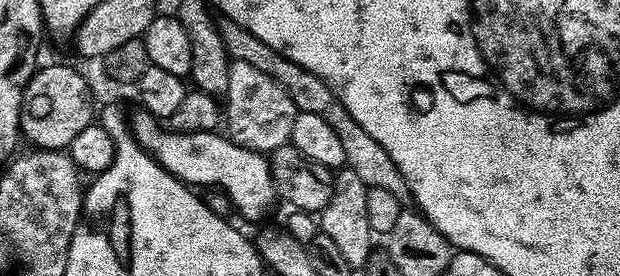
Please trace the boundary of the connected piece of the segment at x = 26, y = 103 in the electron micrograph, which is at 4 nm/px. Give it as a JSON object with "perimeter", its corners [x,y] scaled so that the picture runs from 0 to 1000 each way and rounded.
{"perimeter":[[[79,232],[61,243],[44,297],[34,359],[32,489],[48,507],[60,543],[110,540],[115,500],[142,449],[152,446],[153,391],[144,351],[144,304],[118,246],[105,232]]]}

